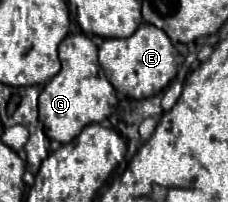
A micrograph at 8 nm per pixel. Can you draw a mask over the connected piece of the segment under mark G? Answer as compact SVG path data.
M84 33L68 35L58 47L58 55L62 69L46 83L40 93L39 118L44 123L44 133L48 139L70 143L78 135L78 131L82 131L82 127L104 121L114 111L118 99L112 99L114 87L110 85L98 63L98 47L90 37L86 37Z

